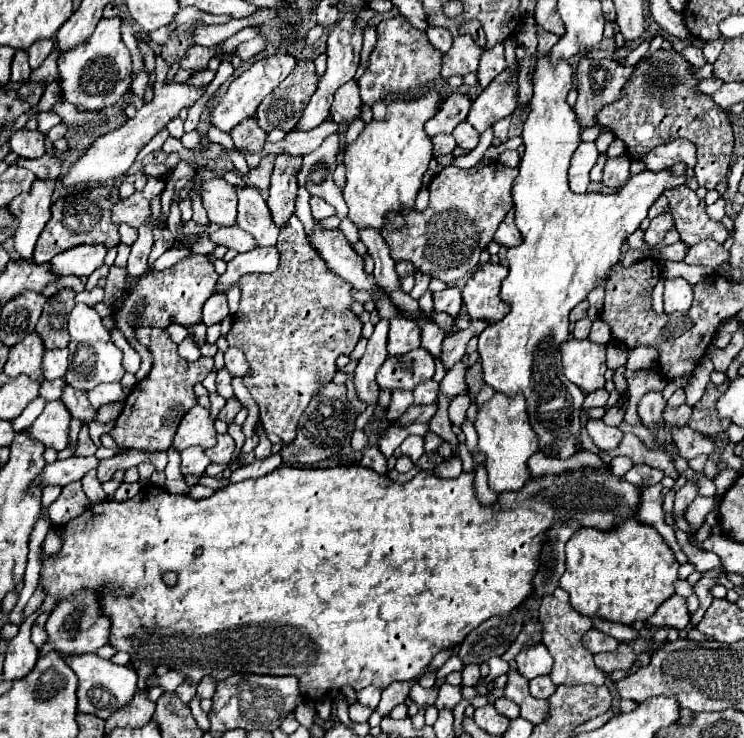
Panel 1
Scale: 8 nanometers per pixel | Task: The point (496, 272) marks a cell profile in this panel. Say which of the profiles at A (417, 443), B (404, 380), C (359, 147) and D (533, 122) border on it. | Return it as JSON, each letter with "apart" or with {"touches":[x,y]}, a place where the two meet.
{"A":"apart","B":"apart","C":"apart","D":{"touches":[504,299]}}

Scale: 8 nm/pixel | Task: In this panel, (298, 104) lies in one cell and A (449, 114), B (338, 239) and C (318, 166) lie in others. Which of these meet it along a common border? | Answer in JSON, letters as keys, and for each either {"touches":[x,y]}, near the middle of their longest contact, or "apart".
{"A":"apart","B":"apart","C":"apart"}

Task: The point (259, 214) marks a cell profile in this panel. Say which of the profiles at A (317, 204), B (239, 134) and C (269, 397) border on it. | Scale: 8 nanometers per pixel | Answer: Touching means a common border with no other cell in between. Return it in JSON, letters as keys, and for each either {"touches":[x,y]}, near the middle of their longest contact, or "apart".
{"A":"apart","B":"apart","C":{"touches":[277,237]}}

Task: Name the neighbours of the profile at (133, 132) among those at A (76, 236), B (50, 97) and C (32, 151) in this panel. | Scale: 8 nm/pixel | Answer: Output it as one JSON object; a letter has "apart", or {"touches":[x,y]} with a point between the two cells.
{"A":{"touches":[102,184]},"B":"apart","C":"apart"}

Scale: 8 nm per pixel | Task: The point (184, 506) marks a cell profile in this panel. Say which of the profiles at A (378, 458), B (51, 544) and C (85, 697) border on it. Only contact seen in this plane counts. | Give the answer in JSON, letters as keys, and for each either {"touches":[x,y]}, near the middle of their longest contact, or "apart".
{"A":{"touches":[371,469]},"B":{"touches":[61,546]},"C":{"touches":[136,674]}}

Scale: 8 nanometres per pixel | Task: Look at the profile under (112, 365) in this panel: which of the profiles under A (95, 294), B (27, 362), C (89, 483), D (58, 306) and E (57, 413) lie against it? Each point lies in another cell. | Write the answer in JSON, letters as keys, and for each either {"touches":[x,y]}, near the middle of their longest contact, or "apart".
{"A":{"touches":[85,304]},"B":"apart","C":"apart","D":{"touches":[67,326]},"E":"apart"}

